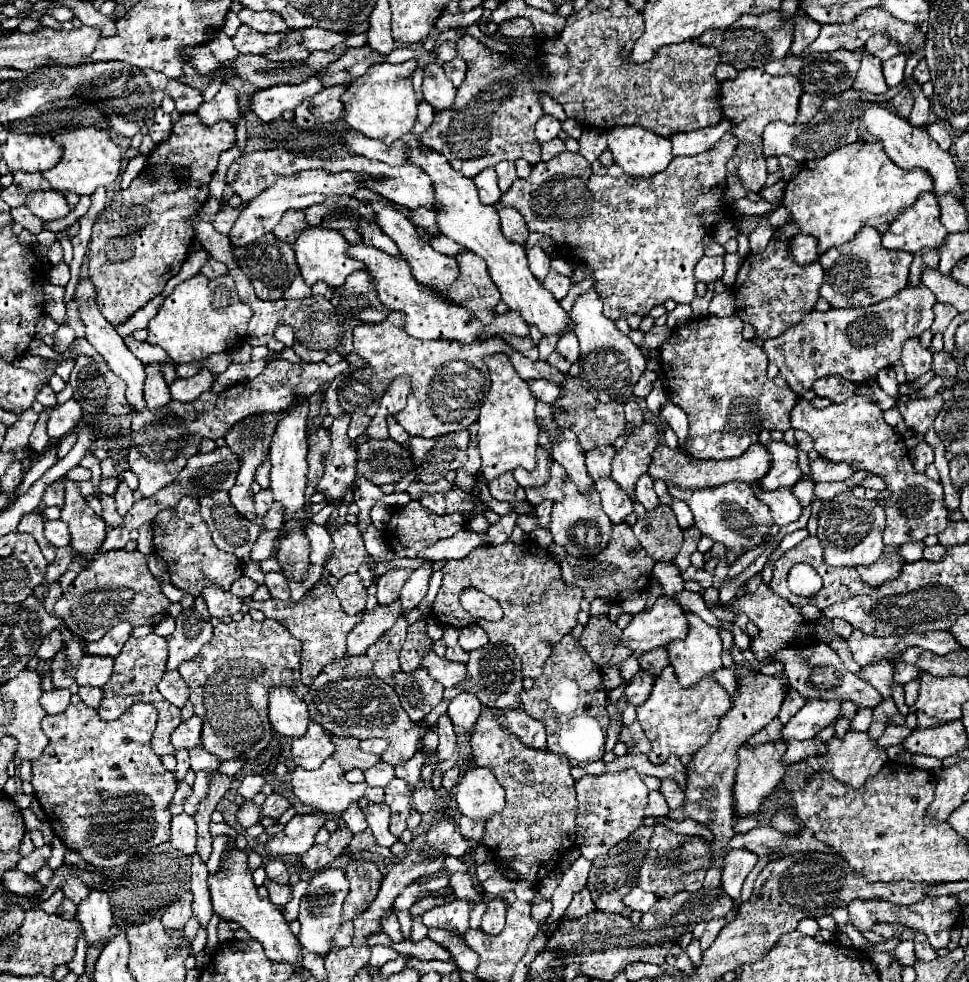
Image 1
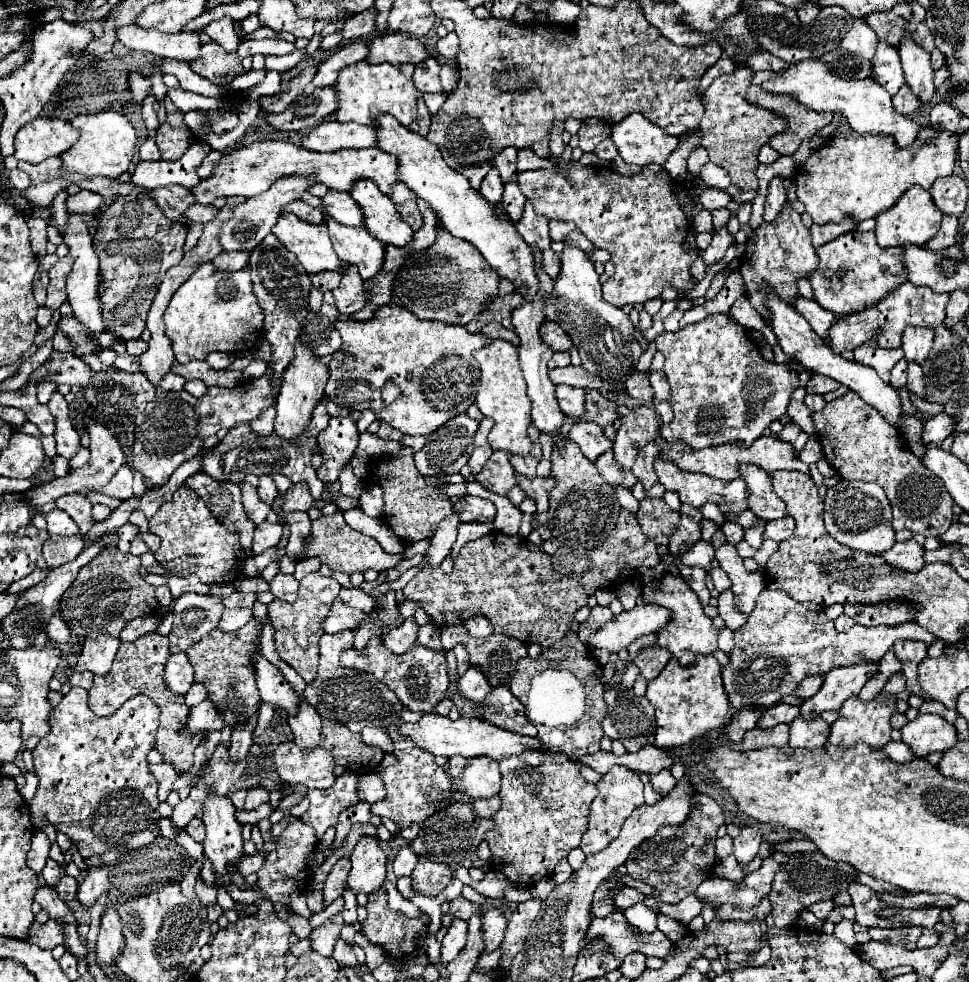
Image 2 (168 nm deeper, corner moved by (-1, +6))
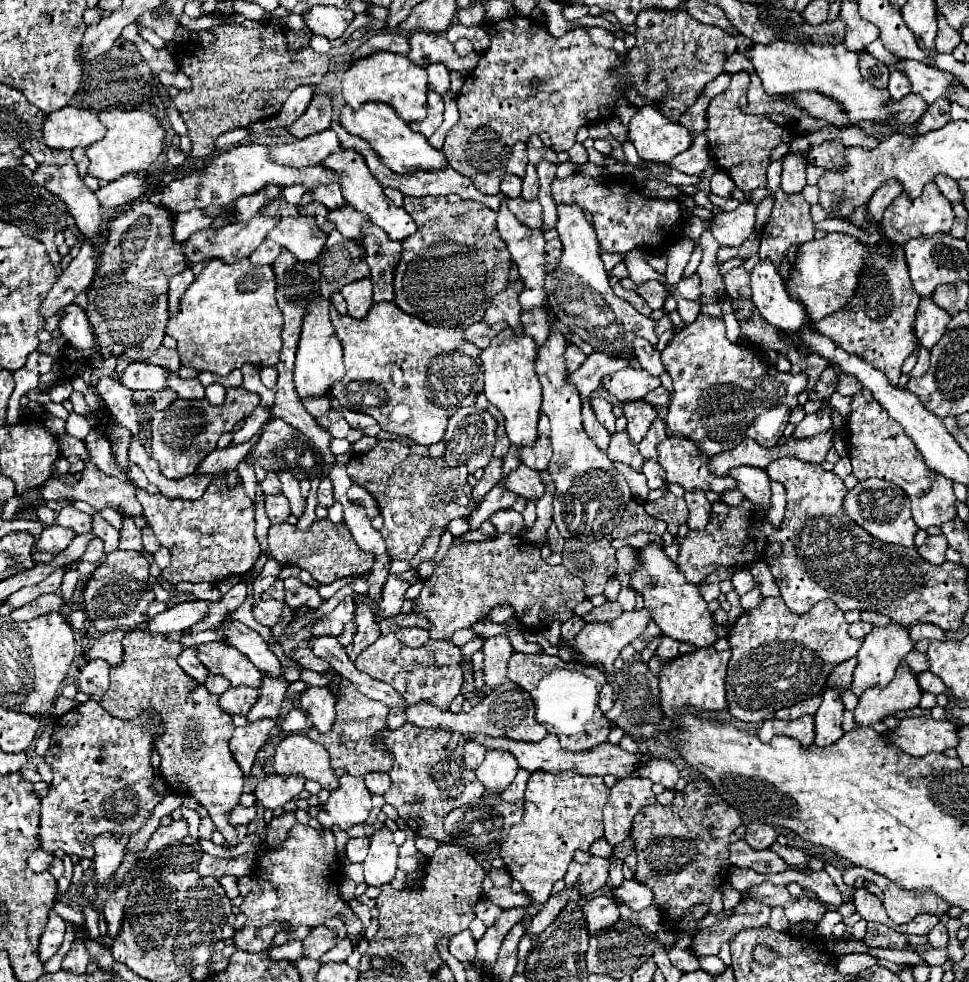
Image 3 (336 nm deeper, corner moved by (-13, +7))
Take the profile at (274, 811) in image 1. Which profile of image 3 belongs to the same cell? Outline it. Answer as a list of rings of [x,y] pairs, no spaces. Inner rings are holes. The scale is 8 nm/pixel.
[[[237,806],[237,810],[233,810],[233,814],[231,814],[231,822],[247,826],[255,816],[257,816],[257,806],[249,806],[249,808]]]

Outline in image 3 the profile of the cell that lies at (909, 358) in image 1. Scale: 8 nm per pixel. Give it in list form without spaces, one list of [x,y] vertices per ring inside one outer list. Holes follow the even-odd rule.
[[[923,298],[919,304],[917,320],[915,320],[915,334],[917,334],[919,346],[931,350],[945,334],[945,326],[949,320],[951,320],[949,314],[937,308],[931,298]]]

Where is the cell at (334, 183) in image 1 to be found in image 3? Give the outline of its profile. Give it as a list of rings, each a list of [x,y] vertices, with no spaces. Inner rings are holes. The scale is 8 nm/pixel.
[[[259,214],[249,222],[235,222],[235,224],[227,224],[223,228],[205,228],[197,234],[193,234],[187,242],[185,242],[185,256],[189,266],[207,258],[221,258],[223,262],[237,262],[241,258],[249,258],[249,254],[267,238],[267,234],[281,222],[279,216],[267,216],[267,214]]]

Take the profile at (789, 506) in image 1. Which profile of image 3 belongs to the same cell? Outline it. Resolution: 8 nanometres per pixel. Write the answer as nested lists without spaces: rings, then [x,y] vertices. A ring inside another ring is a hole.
[[[739,466],[733,468],[731,474],[737,480],[737,488],[745,494],[749,502],[759,506],[761,510],[769,512],[771,508],[771,488],[769,488],[769,474],[763,468],[753,466]]]

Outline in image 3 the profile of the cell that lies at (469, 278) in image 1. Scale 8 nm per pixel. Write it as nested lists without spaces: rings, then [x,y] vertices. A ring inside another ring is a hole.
[[[405,196],[403,208],[413,216],[417,232],[403,240],[403,258],[395,268],[395,304],[427,324],[443,328],[467,328],[483,320],[483,314],[495,294],[507,288],[507,276],[511,270],[511,256],[497,234],[495,212],[473,200],[459,200],[449,204],[443,196]]]

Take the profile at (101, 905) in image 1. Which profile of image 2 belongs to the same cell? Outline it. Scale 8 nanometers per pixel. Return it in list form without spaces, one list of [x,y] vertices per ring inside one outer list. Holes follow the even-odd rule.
[[[105,865],[99,867],[89,867],[87,875],[79,883],[77,889],[77,899],[85,905],[91,907],[103,893],[109,891],[109,879],[107,879],[107,869]]]

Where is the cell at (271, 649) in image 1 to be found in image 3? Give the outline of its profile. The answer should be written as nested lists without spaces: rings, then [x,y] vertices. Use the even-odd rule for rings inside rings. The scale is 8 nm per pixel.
[[[207,642],[197,648],[197,658],[205,664],[211,674],[225,676],[231,686],[255,686],[263,682],[263,674],[241,654],[237,648],[227,642]]]

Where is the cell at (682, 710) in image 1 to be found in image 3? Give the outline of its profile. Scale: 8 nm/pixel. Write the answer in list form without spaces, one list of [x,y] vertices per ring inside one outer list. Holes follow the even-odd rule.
[[[713,646],[705,650],[695,650],[683,654],[681,658],[663,664],[659,672],[659,690],[661,690],[661,708],[663,712],[683,712],[685,706],[707,710],[707,712],[723,712],[727,710],[727,694],[725,694],[725,674],[731,654],[717,652]]]

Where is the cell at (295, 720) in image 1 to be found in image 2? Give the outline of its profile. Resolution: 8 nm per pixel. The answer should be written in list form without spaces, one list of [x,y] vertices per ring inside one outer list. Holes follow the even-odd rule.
[[[253,653],[251,659],[255,667],[255,679],[257,679],[257,687],[261,693],[261,701],[271,703],[275,709],[281,709],[285,713],[297,711],[299,697],[289,687],[281,671],[275,665],[271,665],[261,653]]]

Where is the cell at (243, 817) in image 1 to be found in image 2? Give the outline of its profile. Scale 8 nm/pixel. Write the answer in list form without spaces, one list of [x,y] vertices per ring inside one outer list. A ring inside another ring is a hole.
[[[255,785],[251,789],[247,789],[247,797],[245,797],[245,809],[251,811],[255,807],[259,807],[261,803],[267,803],[269,801],[269,791],[261,785]]]

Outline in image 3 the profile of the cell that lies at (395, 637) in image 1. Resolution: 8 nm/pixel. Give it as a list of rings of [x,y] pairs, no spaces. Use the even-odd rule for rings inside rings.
[[[389,576],[383,590],[381,590],[381,600],[377,602],[377,614],[379,618],[391,618],[401,612],[405,592],[409,588],[409,582],[401,580],[399,576]]]

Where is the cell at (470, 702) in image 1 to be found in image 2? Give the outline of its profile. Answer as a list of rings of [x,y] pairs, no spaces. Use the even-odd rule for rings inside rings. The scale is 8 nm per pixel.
[[[469,667],[469,671],[459,679],[459,691],[463,693],[463,697],[481,703],[485,699],[485,695],[489,693],[489,681],[485,679],[485,675],[481,675],[481,671],[477,671],[477,667]]]

